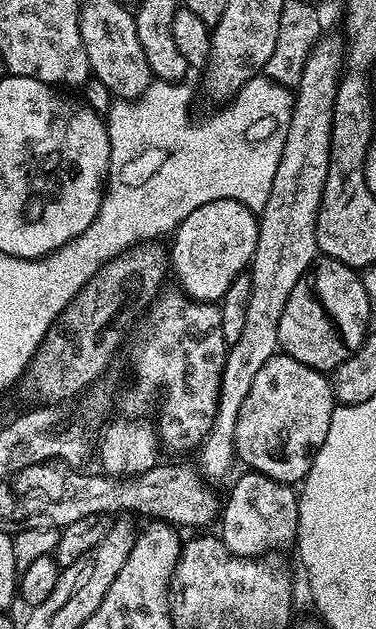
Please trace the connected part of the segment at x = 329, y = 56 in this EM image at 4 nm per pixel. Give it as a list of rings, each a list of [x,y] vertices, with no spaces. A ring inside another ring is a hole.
[[[320,36],[319,42],[313,47],[313,51],[309,55],[309,59],[305,59],[305,71],[301,73],[299,84],[293,89],[293,104],[291,107],[291,118],[289,119],[289,135],[285,135],[285,143],[281,151],[281,163],[277,167],[277,175],[273,175],[273,187],[269,191],[269,203],[265,203],[265,207],[258,214],[259,238],[256,243],[255,256],[252,258],[249,266],[249,276],[251,278],[251,295],[249,297],[249,311],[245,313],[245,328],[241,330],[241,339],[237,339],[237,343],[229,346],[227,358],[223,361],[223,370],[221,371],[221,379],[219,380],[219,398],[217,399],[217,411],[213,419],[213,427],[203,437],[203,444],[197,450],[199,462],[197,468],[208,482],[216,483],[231,469],[231,464],[236,464],[235,456],[235,432],[237,431],[237,415],[241,415],[241,405],[245,403],[245,399],[249,396],[249,390],[253,387],[253,378],[257,375],[257,371],[261,371],[261,367],[265,367],[265,363],[269,363],[269,359],[280,352],[279,348],[279,328],[281,327],[281,311],[285,311],[285,303],[289,303],[289,295],[293,292],[293,287],[297,287],[297,279],[301,279],[301,275],[307,273],[307,268],[317,260],[319,248],[317,247],[317,215],[321,207],[321,195],[325,191],[325,179],[329,175],[329,155],[331,154],[331,128],[333,127],[333,107],[337,99],[337,87],[339,86],[339,78],[345,72],[345,41],[342,36],[327,37]]]

